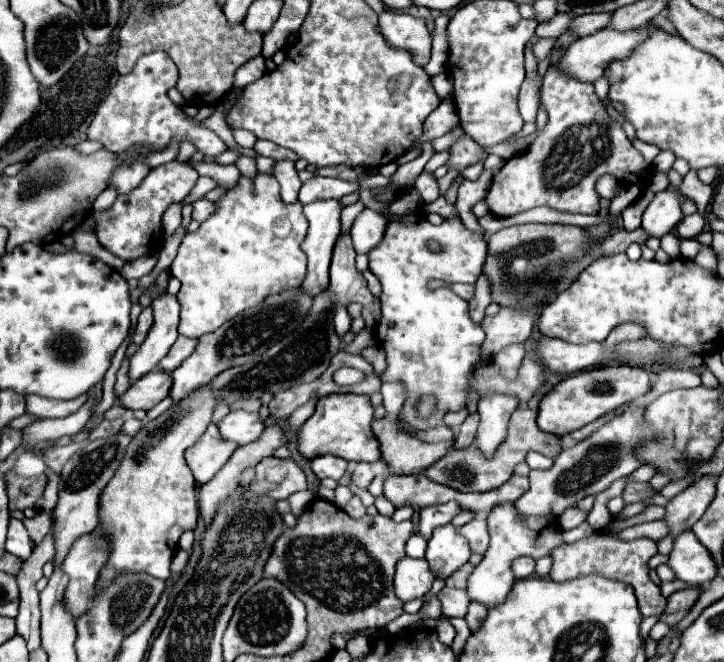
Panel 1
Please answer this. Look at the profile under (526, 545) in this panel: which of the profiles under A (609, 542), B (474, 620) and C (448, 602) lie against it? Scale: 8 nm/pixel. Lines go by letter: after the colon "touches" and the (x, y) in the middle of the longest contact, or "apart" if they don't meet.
A: touches (555, 547)
B: touches (479, 603)
C: touches (467, 595)

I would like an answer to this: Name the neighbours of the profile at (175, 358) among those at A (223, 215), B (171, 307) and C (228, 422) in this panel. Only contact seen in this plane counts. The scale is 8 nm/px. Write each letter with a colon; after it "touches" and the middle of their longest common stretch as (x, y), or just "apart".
A: touches (187, 337)
B: touches (167, 351)
C: apart

